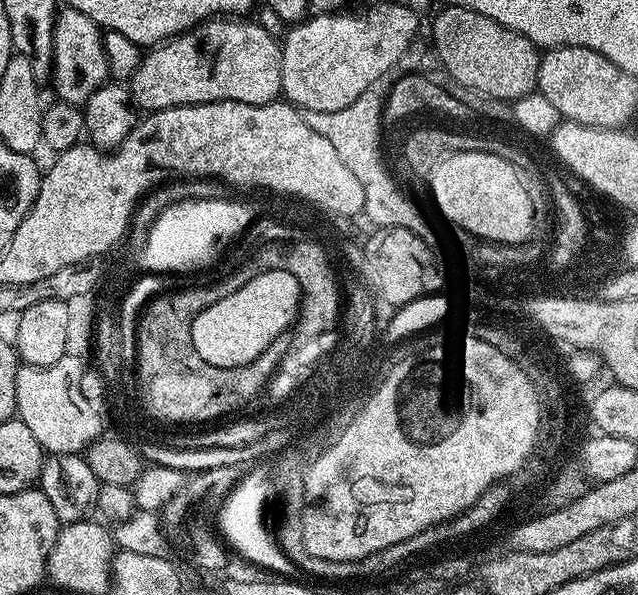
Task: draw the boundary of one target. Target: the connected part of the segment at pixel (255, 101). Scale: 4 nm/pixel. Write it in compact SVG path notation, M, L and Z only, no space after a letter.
M214 17L206 19L204 23L198 23L196 27L183 35L174 35L165 42L156 44L152 49L146 50L141 56L141 63L135 69L133 78L128 80L127 86L131 92L131 99L138 108L142 107L142 112L162 111L172 107L198 107L200 103L218 103L219 101L235 101L236 103L246 103L247 105L263 105L274 102L281 95L281 43L278 36L267 33L255 21L244 23L241 17Z

